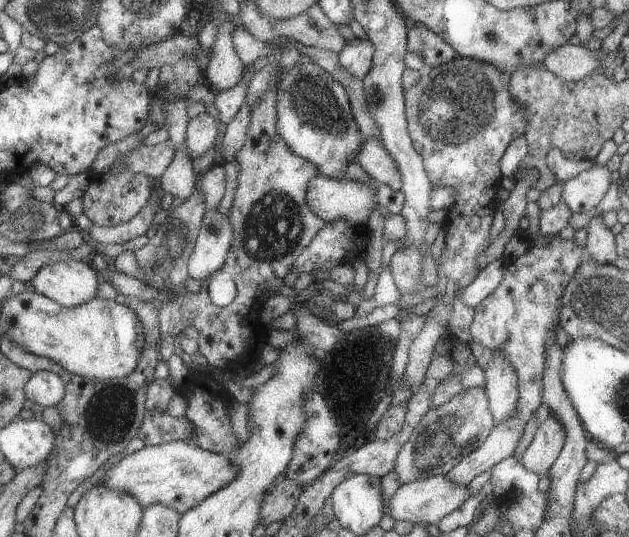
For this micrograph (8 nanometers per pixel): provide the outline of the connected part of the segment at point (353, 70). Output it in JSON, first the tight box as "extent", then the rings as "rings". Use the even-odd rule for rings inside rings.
{"extent":[338,38,374,79],"rings":[[[354,38],[344,41],[344,46],[338,51],[338,62],[343,69],[356,78],[363,79],[370,68],[374,45],[368,40]]]}

